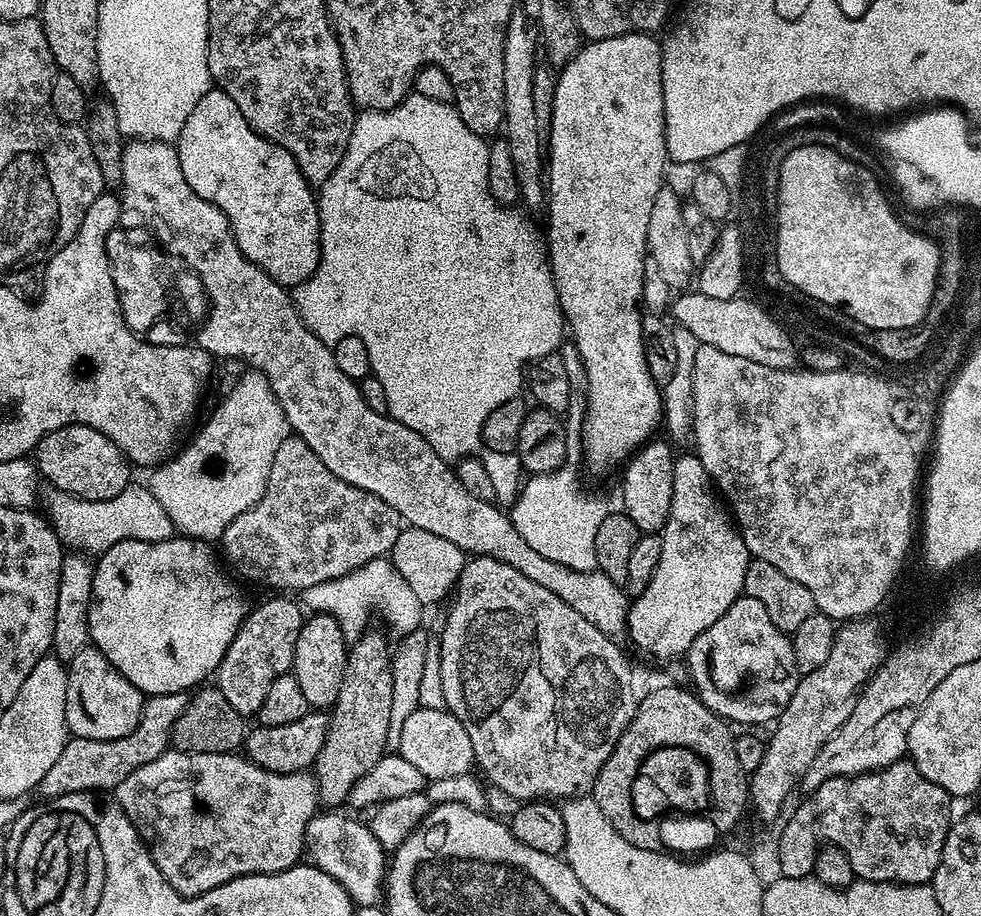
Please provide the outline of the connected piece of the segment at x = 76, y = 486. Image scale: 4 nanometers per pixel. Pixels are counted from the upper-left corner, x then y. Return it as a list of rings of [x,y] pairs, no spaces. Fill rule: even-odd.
[[[67,424],[50,434],[46,434],[36,444],[34,449],[35,456],[34,464],[39,475],[43,479],[45,476],[49,480],[47,483],[51,487],[68,492],[70,495],[77,496],[83,500],[114,498],[118,494],[122,494],[122,490],[129,487],[130,484],[130,480],[128,480],[128,468],[130,469],[128,457],[121,454],[118,446],[114,446],[114,442],[110,442],[110,438],[106,438],[106,434],[102,434],[85,424]]]

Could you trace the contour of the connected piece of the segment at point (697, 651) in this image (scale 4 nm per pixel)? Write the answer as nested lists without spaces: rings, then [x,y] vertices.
[[[745,595],[735,600],[730,610],[726,610],[726,614],[722,614],[722,618],[714,622],[714,626],[702,630],[702,634],[694,638],[686,653],[687,660],[688,672],[692,675],[691,687],[696,695],[715,716],[733,725],[756,726],[752,724],[768,723],[771,725],[779,720],[790,698],[794,698],[794,690],[801,677],[798,666],[794,662],[791,639],[780,632],[778,626],[774,626],[774,622],[770,622],[770,614],[766,614],[766,606],[762,606],[758,598]]]

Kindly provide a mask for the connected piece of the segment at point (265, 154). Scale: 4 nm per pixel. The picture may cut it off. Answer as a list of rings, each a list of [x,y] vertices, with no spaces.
[[[219,90],[208,91],[194,106],[190,118],[186,118],[186,122],[182,126],[182,134],[180,139],[175,141],[174,147],[180,159],[182,174],[186,174],[186,182],[190,182],[194,194],[206,198],[206,202],[210,202],[218,210],[222,210],[222,214],[226,214],[228,225],[232,227],[232,233],[236,235],[238,246],[246,259],[255,262],[267,276],[274,278],[276,284],[295,286],[304,283],[305,280],[312,279],[312,275],[316,273],[316,268],[320,264],[320,210],[318,207],[318,196],[314,191],[313,185],[309,184],[308,179],[302,174],[302,170],[298,170],[298,162],[294,162],[294,158],[285,148],[271,144],[266,137],[259,136],[246,122],[246,118],[242,118],[242,110],[238,110],[238,106],[234,106],[234,102],[230,97]]]

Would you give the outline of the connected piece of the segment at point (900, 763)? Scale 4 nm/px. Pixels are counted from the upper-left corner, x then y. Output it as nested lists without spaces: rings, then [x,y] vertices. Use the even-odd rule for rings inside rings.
[[[908,758],[898,759],[890,766],[880,769],[879,772],[856,776],[856,784],[844,784],[844,846],[842,850],[852,852],[852,856],[856,856],[856,866],[852,869],[853,873],[861,880],[873,880],[879,884],[927,884],[931,882],[938,870],[938,862],[944,853],[944,843],[948,837],[948,829],[954,823],[952,804],[954,804],[953,797],[949,796],[946,790],[942,790],[942,786],[927,780]]]

